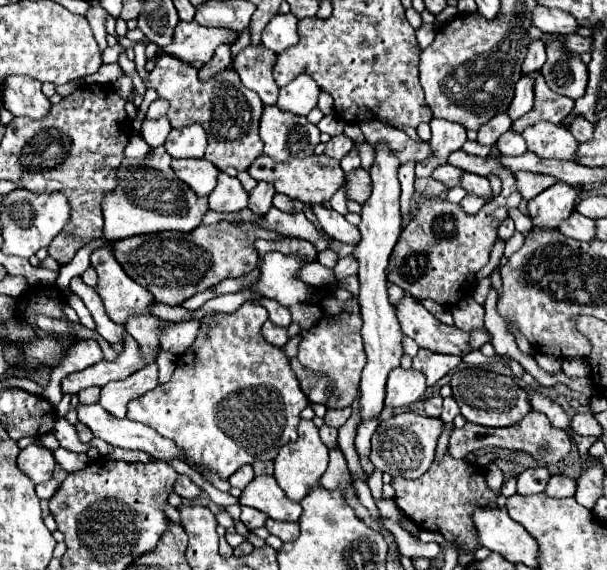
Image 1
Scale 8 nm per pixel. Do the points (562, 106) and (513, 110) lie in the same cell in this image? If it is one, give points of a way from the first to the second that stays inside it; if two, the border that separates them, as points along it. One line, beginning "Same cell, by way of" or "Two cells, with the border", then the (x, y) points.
Two cells, with the border (512, 121), (517, 121), (519, 118), (526, 116), (531, 111), (531, 108), (534, 106), (534, 79), (532, 79), (529, 76)

